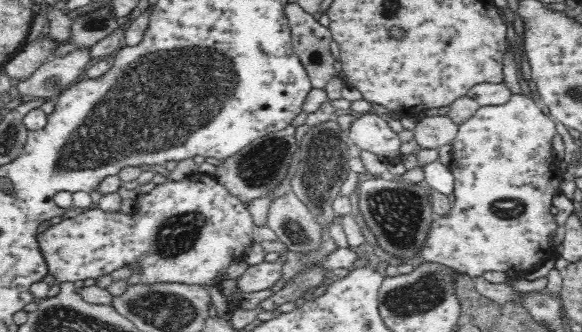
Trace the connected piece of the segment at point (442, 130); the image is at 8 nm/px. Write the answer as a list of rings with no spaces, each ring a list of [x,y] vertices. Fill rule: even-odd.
[[[447,115],[430,116],[417,122],[413,140],[421,149],[437,149],[452,144],[458,130],[459,125]]]

